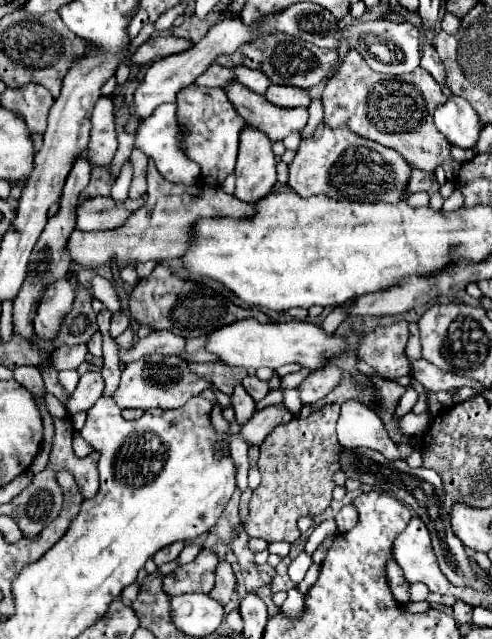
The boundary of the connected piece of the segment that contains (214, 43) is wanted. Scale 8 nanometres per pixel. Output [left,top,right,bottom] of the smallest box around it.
[134,19,254,119]

